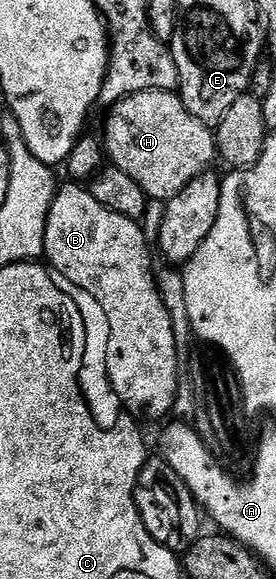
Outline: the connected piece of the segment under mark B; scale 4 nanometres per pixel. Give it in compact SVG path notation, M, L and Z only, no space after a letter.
M59 187L55 191L46 219L45 263L71 289L79 288L80 291L94 296L95 302L102 307L102 312L106 315L106 328L110 331L110 337L106 340L106 376L110 379L110 388L118 395L119 402L131 412L127 413L134 418L143 416L146 420L165 421L165 416L170 416L174 411L180 367L170 309L163 293L162 296L158 293L154 276L150 273L150 252L146 249L146 236L137 219L100 203L87 189L86 192L82 189L85 187L74 187L78 188Z

